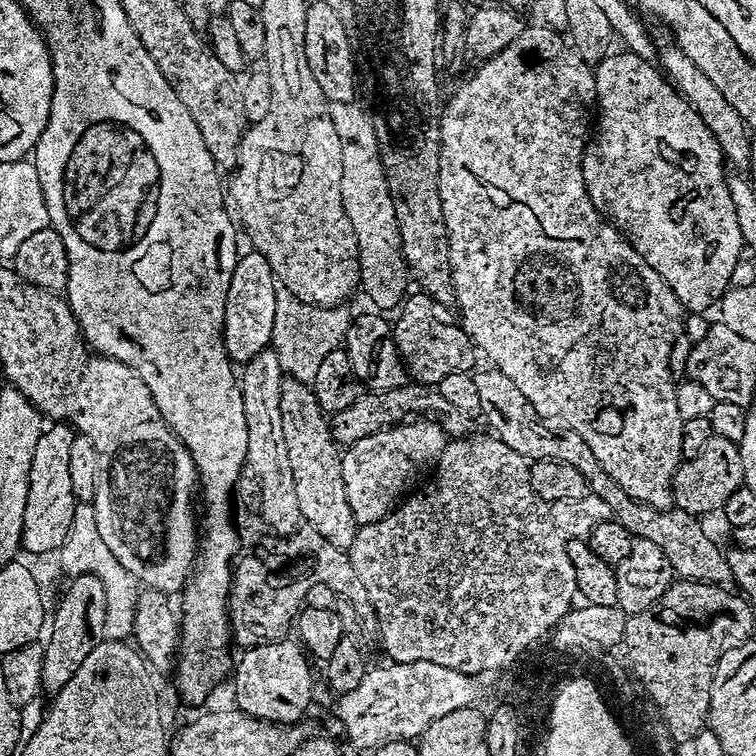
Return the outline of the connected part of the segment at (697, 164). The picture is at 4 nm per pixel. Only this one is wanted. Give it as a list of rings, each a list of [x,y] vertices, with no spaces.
[[[620,50],[617,56],[615,54],[605,56],[595,65],[594,71],[596,74],[596,102],[600,133],[597,136],[595,133],[584,149],[582,178],[586,182],[586,190],[590,194],[596,209],[604,213],[624,233],[624,238],[632,243],[634,250],[638,250],[638,254],[642,254],[642,258],[646,258],[649,266],[672,287],[674,294],[680,299],[685,309],[692,314],[707,313],[709,311],[707,308],[711,304],[713,307],[723,296],[724,291],[732,284],[731,274],[734,272],[735,264],[742,257],[740,248],[745,247],[742,230],[738,226],[738,214],[735,212],[734,199],[731,198],[730,190],[727,189],[724,154],[699,113],[676,91],[668,76],[653,61],[643,60],[630,51]]]

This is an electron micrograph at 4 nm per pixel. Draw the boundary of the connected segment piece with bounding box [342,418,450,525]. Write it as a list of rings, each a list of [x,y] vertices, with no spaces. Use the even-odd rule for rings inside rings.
[[[412,418],[347,445],[342,456],[342,476],[346,482],[346,498],[354,510],[357,525],[378,522],[387,512],[392,511],[405,495],[404,487],[427,464],[428,467],[435,465],[449,439],[448,433],[435,419]]]

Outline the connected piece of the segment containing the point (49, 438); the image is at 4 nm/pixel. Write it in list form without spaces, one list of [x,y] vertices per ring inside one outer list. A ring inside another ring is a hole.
[[[64,426],[56,428],[50,429],[49,432],[48,429],[41,431],[38,446],[34,446],[34,462],[30,462],[30,482],[26,494],[26,514],[22,522],[20,543],[23,551],[33,552],[36,556],[42,555],[43,552],[55,553],[62,549],[69,529],[68,445],[70,432]]]

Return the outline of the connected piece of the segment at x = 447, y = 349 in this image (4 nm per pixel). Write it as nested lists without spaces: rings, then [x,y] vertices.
[[[423,290],[404,297],[392,324],[392,337],[400,350],[411,379],[425,386],[436,386],[446,374],[463,372],[474,353],[474,341],[457,313],[449,305],[438,302]]]

